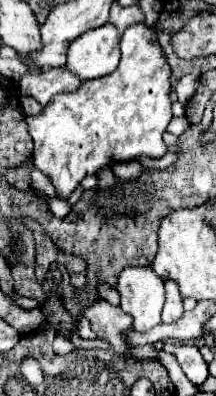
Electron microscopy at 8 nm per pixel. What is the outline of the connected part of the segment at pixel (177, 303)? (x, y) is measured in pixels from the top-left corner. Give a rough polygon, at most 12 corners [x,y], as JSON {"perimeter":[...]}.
{"perimeter":[[166,281],[166,303],[162,323],[180,319],[180,291],[176,283]]}

